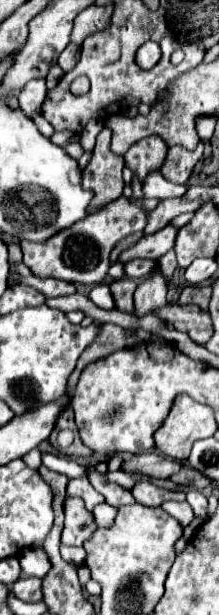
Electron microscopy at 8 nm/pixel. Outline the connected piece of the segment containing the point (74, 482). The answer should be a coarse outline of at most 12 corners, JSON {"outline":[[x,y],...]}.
{"outline":[[71,479],[69,497],[81,497],[87,509],[103,503],[103,495],[87,479]]}

